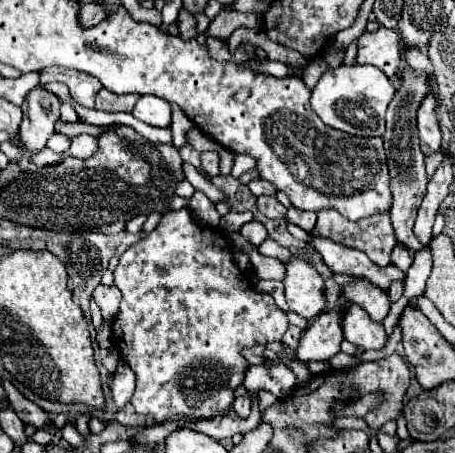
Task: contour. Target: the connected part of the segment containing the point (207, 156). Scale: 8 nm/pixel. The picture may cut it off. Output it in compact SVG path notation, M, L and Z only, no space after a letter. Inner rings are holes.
M202 152L202 166L208 176L218 176L218 162L220 156L216 152Z

